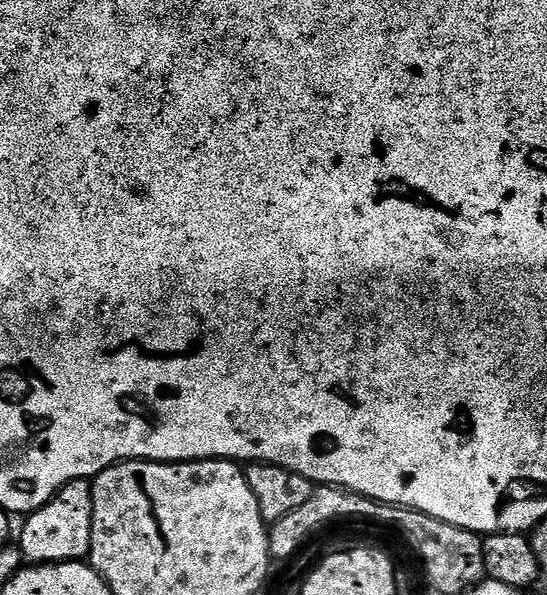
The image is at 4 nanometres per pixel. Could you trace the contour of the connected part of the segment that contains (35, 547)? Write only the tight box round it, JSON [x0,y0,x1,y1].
[19,480,93,565]

